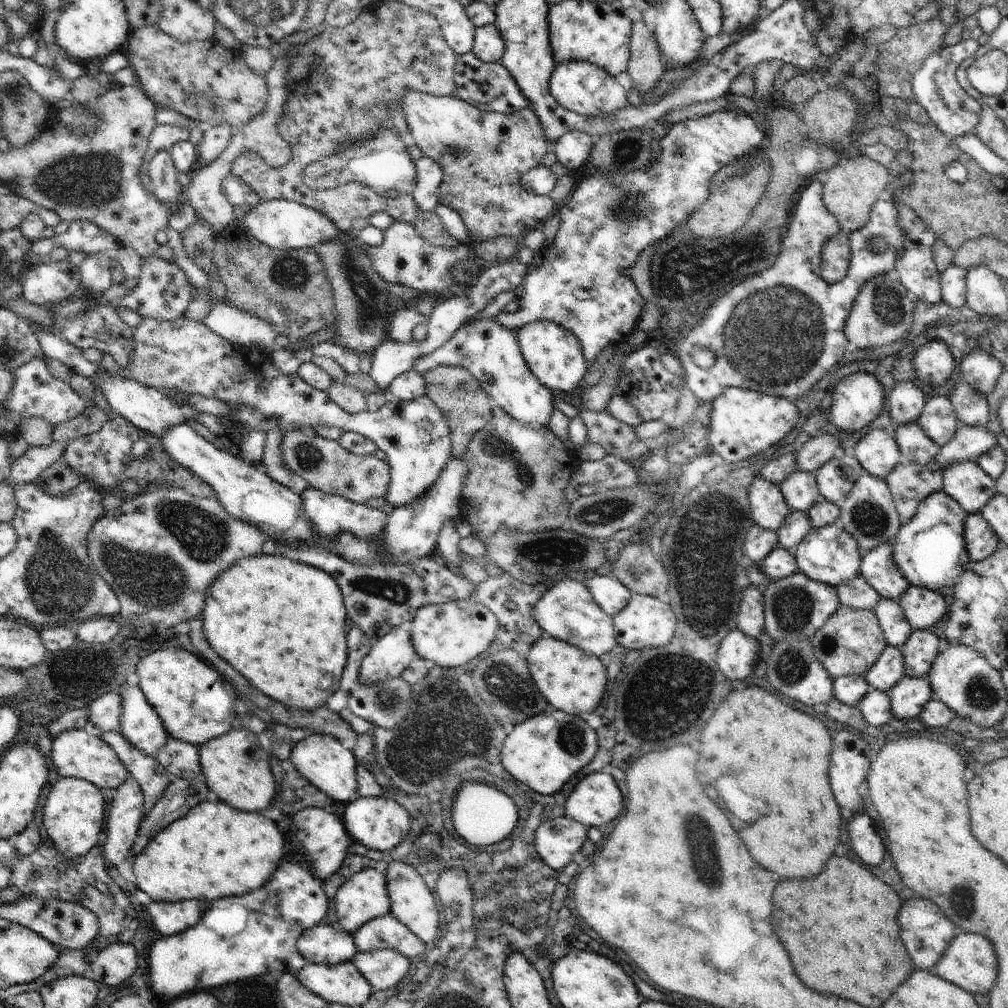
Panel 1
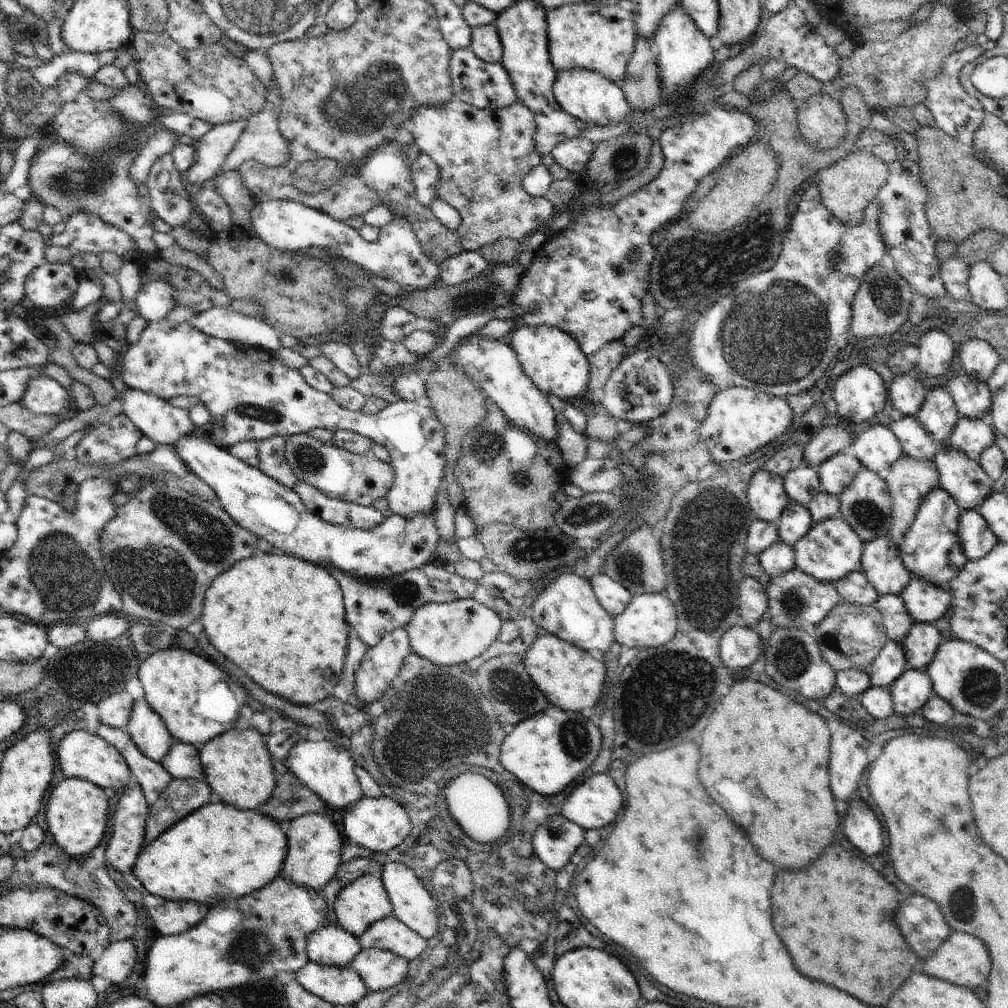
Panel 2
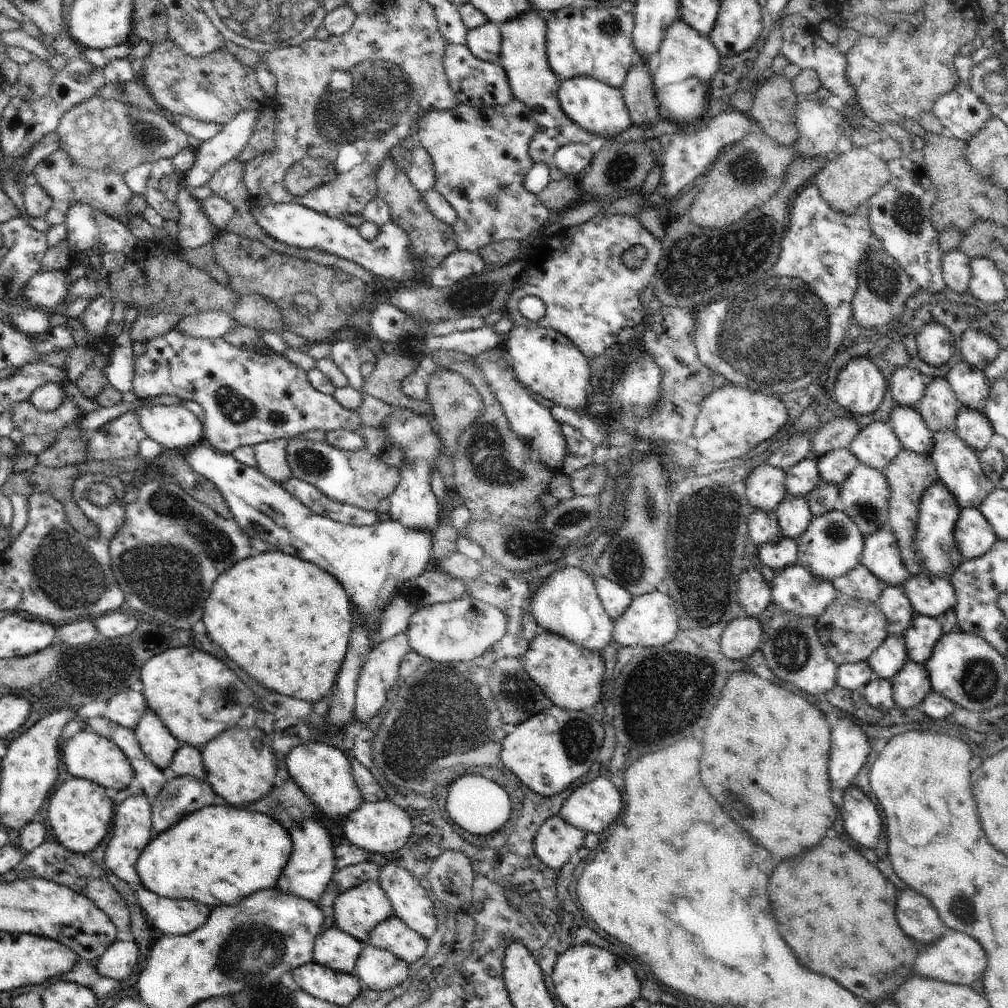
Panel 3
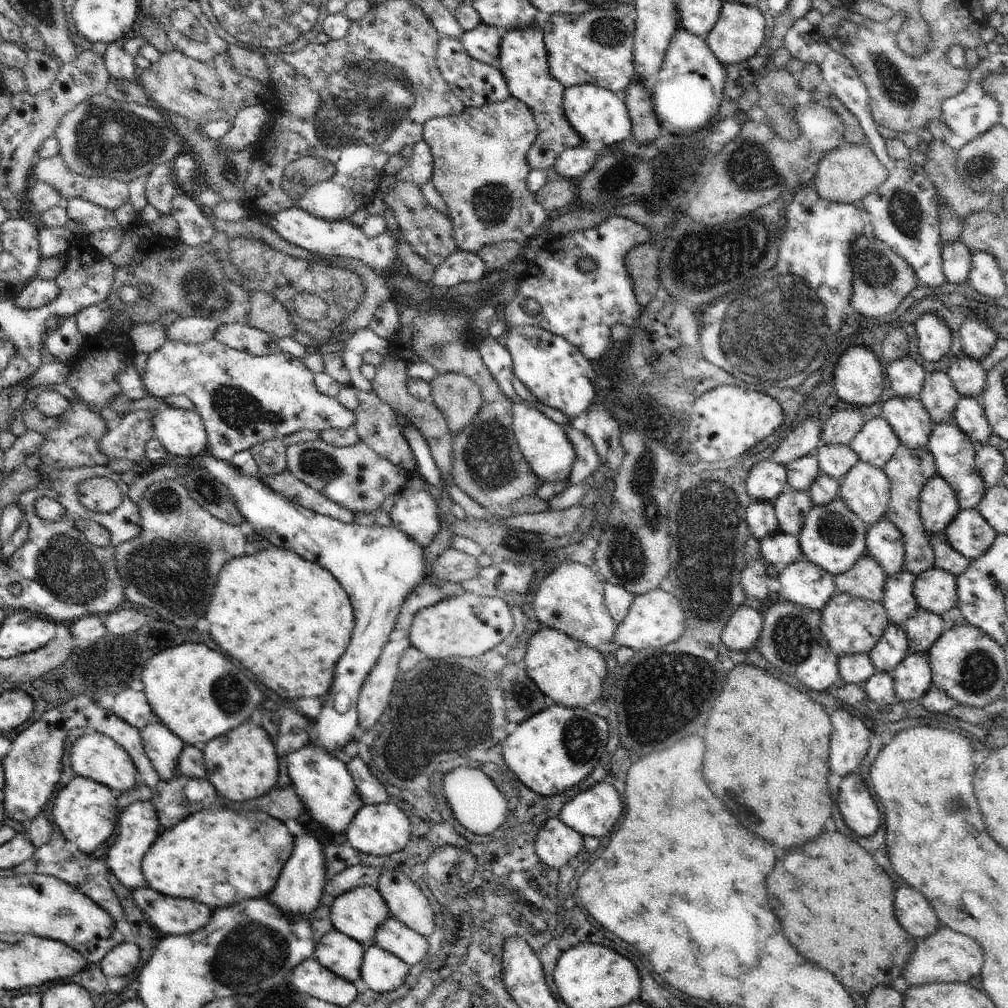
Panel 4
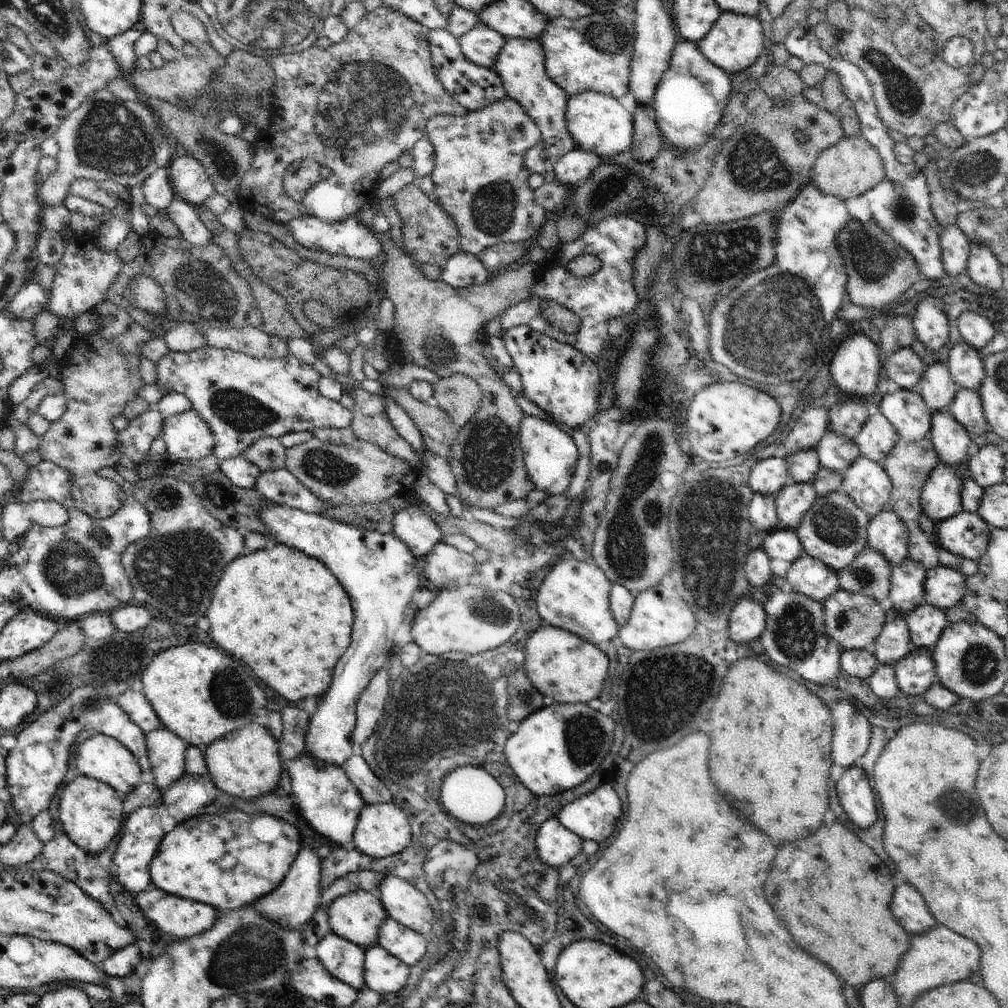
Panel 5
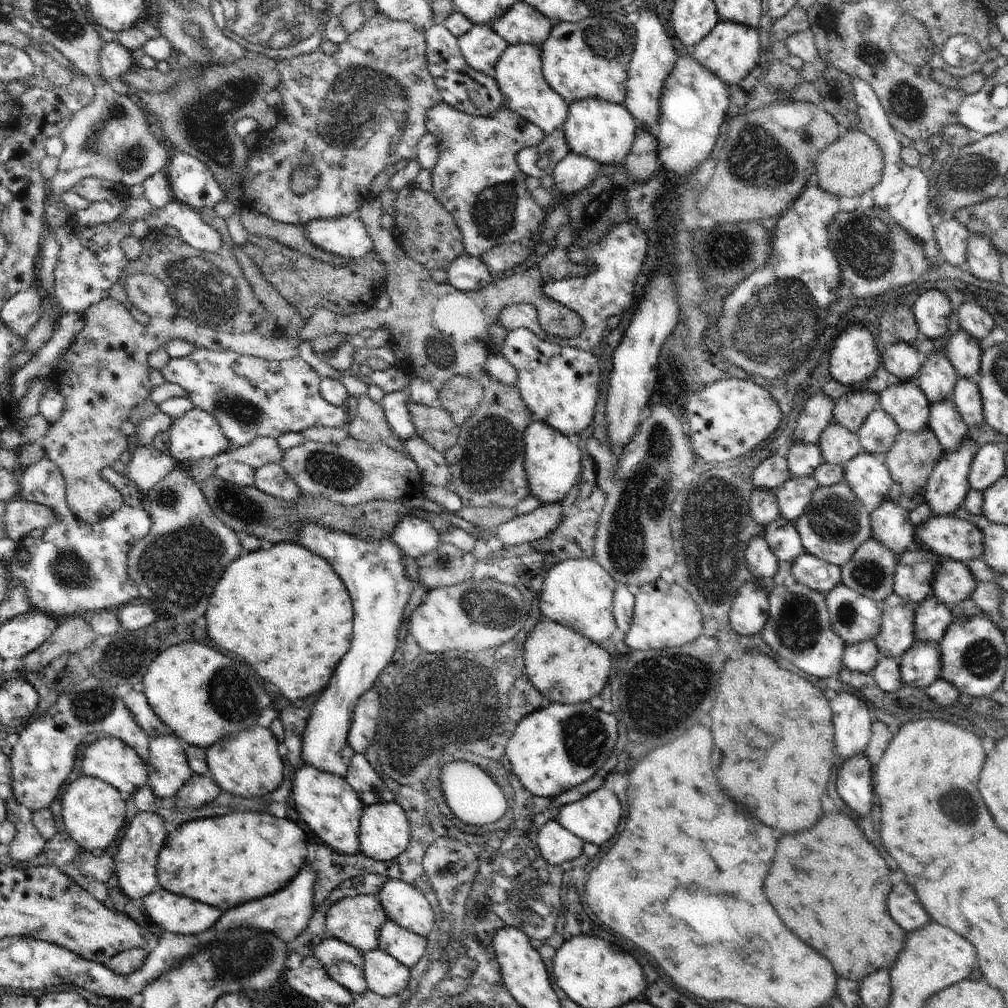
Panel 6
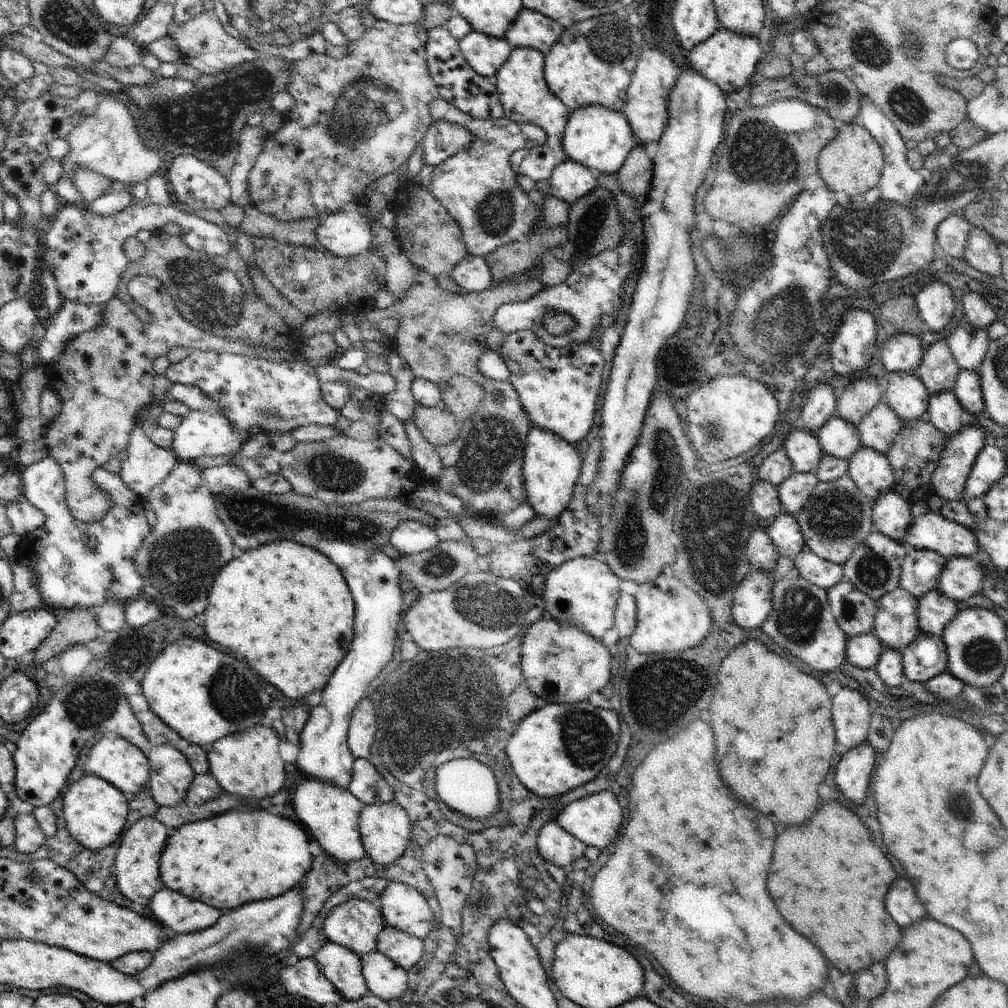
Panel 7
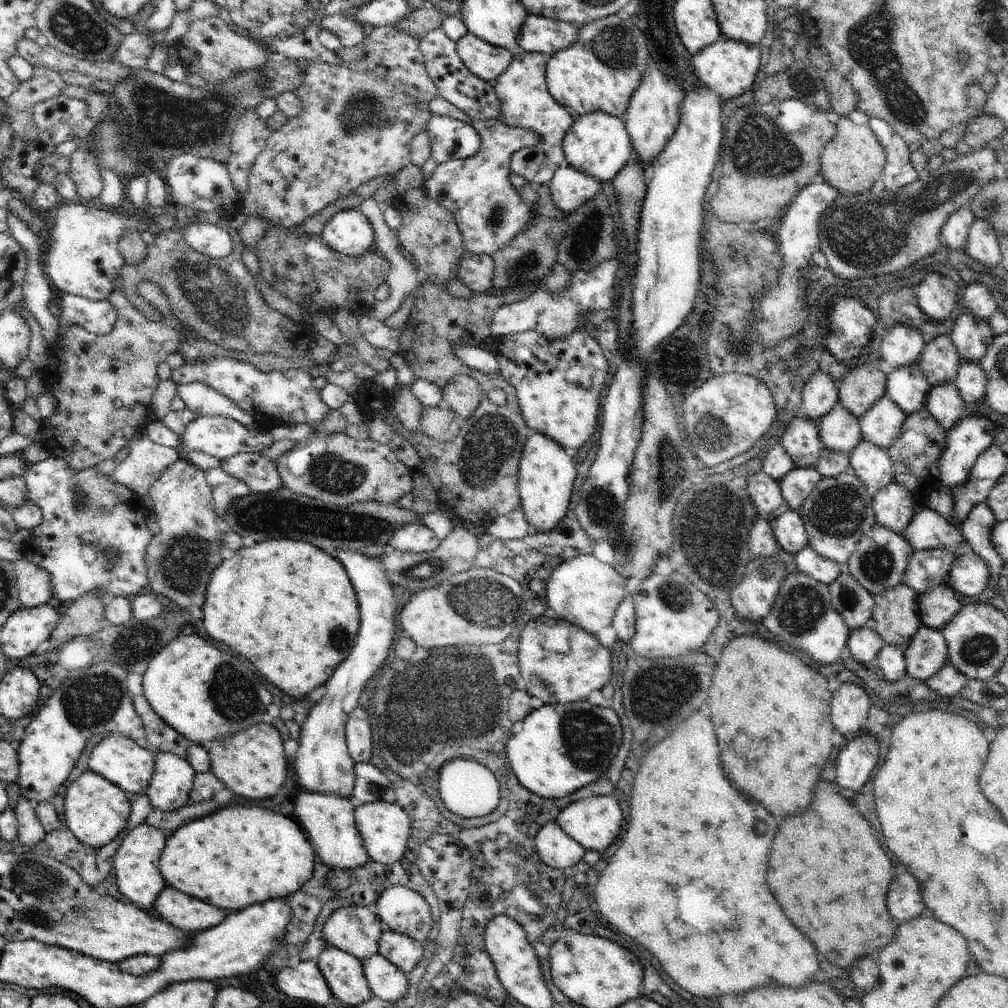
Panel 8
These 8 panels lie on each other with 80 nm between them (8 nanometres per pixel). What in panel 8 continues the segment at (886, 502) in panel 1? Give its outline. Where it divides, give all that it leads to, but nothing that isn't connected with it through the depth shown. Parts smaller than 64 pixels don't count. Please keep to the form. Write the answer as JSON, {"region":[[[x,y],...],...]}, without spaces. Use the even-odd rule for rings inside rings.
{"region":[[[864,438],[851,450],[849,466],[851,472],[874,490],[895,480],[895,468],[889,452]]]}

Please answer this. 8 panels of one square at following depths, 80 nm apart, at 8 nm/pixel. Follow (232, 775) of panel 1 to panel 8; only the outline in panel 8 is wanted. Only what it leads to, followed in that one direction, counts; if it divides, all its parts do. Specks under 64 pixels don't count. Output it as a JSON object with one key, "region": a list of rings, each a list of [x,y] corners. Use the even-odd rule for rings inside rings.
{"region":[[[256,724],[238,734],[224,737],[208,745],[211,771],[232,792],[244,798],[264,800],[278,794],[286,782],[288,758],[284,754],[283,736],[272,724]]]}

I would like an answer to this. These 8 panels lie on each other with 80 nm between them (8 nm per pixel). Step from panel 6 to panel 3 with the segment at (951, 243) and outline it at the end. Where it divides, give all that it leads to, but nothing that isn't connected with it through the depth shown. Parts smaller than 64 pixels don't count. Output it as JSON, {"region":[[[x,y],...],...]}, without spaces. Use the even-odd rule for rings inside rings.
{"region":[[[956,248],[943,254],[941,259],[942,278],[950,290],[960,294],[969,291],[969,281],[971,280],[971,260]]]}

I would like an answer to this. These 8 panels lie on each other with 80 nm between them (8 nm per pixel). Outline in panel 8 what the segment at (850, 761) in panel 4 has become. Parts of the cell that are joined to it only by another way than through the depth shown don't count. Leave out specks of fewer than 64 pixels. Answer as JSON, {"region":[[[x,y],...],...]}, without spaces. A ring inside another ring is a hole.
{"region":[[[841,683],[832,697],[834,728],[850,742],[867,730],[867,714],[872,705],[870,697],[858,684]]]}

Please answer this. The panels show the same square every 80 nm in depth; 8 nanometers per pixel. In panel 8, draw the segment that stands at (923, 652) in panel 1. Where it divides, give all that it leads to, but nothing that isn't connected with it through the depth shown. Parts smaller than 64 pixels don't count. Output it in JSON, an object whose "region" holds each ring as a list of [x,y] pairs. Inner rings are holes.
{"region":[[[948,583],[939,584],[919,595],[919,615],[922,626],[942,630],[963,607],[961,599]]]}

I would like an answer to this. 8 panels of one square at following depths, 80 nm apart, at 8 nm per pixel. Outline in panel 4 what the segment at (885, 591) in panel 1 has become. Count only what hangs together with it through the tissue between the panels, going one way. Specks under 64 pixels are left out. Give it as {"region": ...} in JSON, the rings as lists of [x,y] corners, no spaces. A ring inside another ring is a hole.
{"region":[[[886,517],[867,528],[865,553],[874,558],[878,566],[882,566],[886,578],[890,578],[892,574],[900,574],[905,569],[902,532]]]}

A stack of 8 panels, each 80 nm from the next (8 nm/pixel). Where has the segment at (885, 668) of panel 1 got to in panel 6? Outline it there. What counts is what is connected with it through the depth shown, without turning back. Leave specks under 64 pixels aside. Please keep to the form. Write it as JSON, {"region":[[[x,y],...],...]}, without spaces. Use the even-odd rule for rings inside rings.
{"region":[[[893,592],[881,604],[882,624],[874,638],[882,658],[902,657],[914,645],[915,608]]]}

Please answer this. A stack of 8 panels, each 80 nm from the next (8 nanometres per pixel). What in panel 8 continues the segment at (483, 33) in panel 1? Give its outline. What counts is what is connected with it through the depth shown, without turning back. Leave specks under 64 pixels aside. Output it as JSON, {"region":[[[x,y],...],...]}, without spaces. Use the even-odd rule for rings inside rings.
{"region":[[[466,33],[458,40],[456,50],[475,77],[491,84],[508,68],[514,56],[512,51],[492,46],[472,33]]]}

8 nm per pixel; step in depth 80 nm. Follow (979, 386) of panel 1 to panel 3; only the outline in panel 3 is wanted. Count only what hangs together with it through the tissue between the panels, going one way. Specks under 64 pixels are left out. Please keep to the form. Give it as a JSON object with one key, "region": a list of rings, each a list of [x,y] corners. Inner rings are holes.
{"region":[[[966,330],[957,343],[957,352],[962,356],[961,360],[980,372],[992,366],[992,362],[998,358],[999,350],[996,340],[980,330]]]}

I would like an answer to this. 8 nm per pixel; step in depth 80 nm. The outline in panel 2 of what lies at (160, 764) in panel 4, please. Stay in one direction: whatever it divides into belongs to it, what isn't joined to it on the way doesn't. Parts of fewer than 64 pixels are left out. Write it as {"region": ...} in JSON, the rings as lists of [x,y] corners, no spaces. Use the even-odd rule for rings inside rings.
{"region":[[[145,698],[135,700],[133,713],[125,729],[142,754],[160,764],[172,747],[180,742],[170,734],[162,717],[154,712]]]}

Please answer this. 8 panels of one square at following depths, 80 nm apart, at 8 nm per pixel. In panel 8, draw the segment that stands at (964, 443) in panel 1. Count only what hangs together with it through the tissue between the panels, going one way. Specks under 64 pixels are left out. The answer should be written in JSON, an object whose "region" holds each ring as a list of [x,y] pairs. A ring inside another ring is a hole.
{"region":[[[976,362],[961,363],[953,384],[967,403],[978,402],[985,398],[986,374]]]}

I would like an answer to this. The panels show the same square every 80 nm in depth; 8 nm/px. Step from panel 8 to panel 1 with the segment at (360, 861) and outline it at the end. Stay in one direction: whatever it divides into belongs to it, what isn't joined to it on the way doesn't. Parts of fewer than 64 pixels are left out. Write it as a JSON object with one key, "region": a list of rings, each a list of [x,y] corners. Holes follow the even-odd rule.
{"region":[[[320,733],[304,737],[294,745],[287,764],[293,766],[311,785],[325,792],[333,801],[347,805],[357,798],[356,757],[351,750],[342,747],[337,738]]]}

